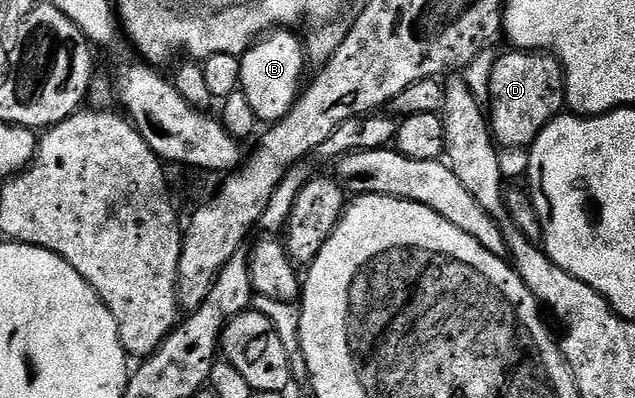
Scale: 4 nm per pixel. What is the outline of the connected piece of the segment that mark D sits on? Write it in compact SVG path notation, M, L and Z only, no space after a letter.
M514 49L498 55L492 67L488 120L491 134L499 146L525 149L540 131L563 112L566 105L566 73L562 63L552 53Z

